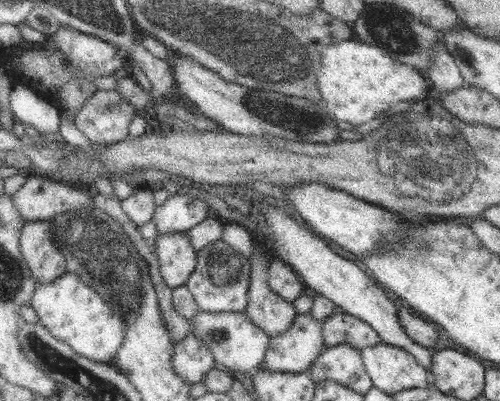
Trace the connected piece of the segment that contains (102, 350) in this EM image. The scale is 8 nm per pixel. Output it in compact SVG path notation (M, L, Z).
M66 271L54 282L37 285L30 305L53 338L64 342L80 356L104 363L113 359L122 347L126 334L124 314L118 314L118 310L94 288L84 284L78 274Z

